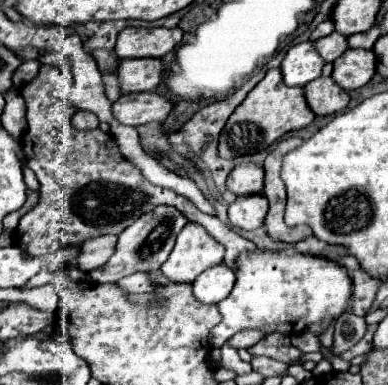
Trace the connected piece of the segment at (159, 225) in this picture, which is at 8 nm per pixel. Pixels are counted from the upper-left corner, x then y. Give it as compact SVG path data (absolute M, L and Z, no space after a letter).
M165 204L155 206L149 214L139 216L129 228L125 228L119 234L115 254L109 258L105 266L89 272L89 276L97 284L105 284L105 282L117 282L117 278L123 278L125 274L133 274L137 270L159 270L159 266L167 260L167 256L175 246L177 234L183 230L187 222L189 220L185 218L185 214L181 214L175 206L165 206Z

